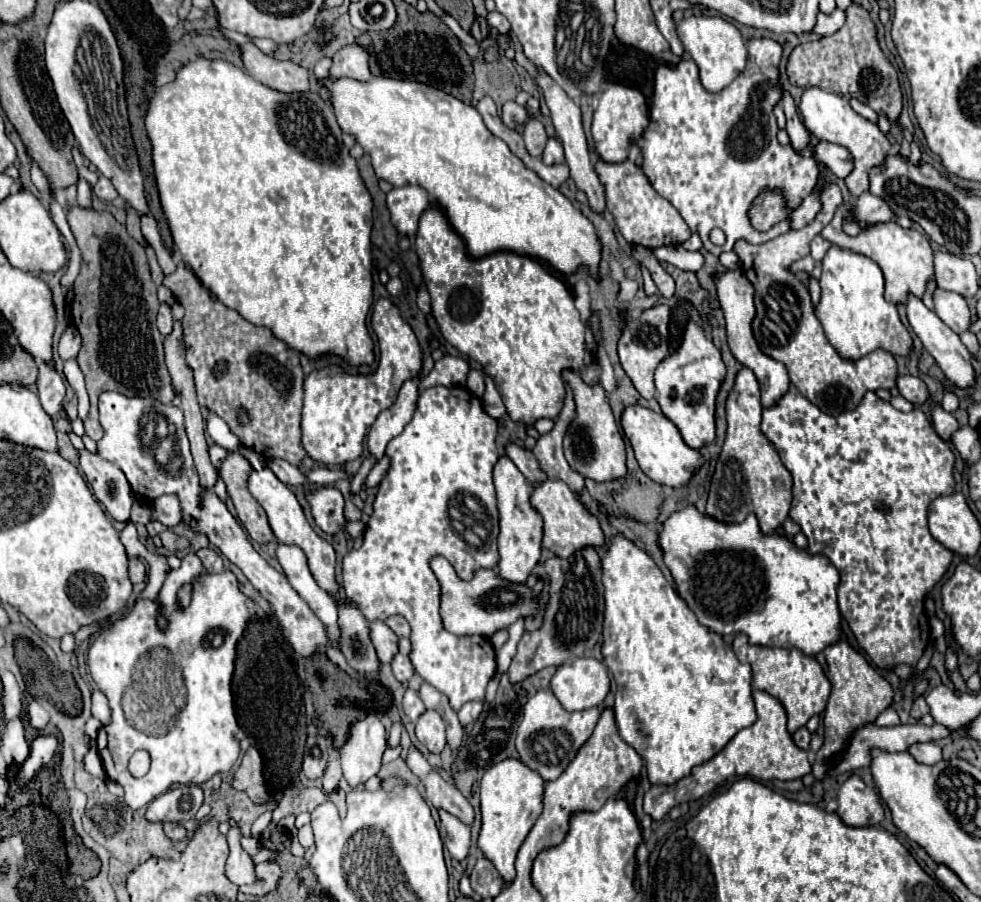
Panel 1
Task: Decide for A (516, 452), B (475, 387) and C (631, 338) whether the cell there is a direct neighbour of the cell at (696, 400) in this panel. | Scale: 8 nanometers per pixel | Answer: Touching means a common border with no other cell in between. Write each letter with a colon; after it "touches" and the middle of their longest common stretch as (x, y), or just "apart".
A: apart
B: apart
C: touches (653, 376)

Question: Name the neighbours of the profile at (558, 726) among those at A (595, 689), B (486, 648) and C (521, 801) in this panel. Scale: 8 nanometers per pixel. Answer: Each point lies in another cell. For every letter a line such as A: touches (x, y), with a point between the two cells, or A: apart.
A: touches (564, 707)
B: apart
C: touches (532, 769)

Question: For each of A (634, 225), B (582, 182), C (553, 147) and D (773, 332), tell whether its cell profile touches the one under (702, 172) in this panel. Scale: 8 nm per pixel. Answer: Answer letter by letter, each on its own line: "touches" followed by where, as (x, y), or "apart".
A: touches (666, 199)
B: apart
C: apart
D: touches (759, 243)

